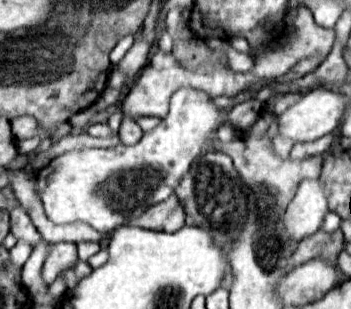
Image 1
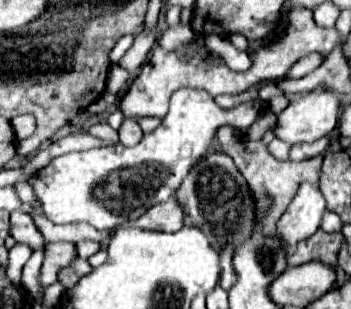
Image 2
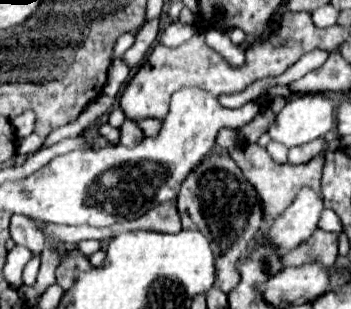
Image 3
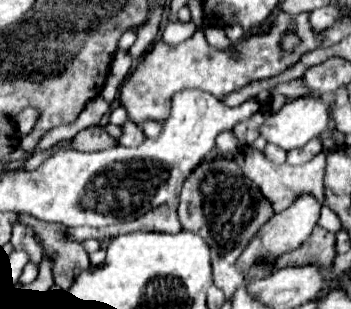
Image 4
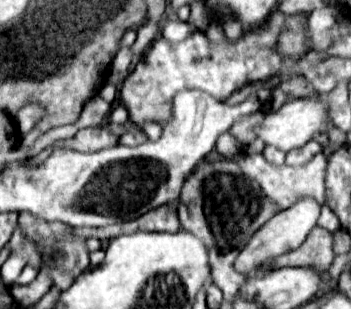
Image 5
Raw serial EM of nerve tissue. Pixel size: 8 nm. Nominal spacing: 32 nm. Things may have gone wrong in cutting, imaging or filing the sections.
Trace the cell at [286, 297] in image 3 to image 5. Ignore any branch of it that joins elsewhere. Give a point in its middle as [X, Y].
[281, 291]

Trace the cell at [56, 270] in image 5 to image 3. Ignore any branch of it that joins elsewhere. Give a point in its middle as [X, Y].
[67, 275]

